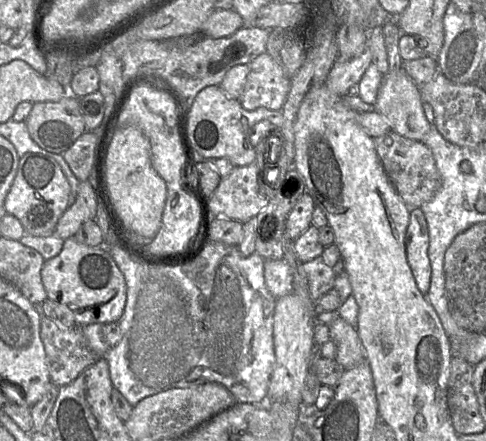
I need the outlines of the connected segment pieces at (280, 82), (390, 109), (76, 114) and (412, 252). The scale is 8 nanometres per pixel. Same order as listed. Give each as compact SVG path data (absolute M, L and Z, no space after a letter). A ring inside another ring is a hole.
M266 52L257 56L249 66L243 93L238 99L245 110L264 107L281 110L290 90L288 79L282 68Z
M401 67L383 75L374 107L388 121L391 131L409 139L423 141L431 125L425 116L423 103L419 86Z
M75 96L33 103L24 121L33 141L57 154L65 152L85 132L79 98Z
M411 209L406 232L406 255L418 289L426 296L431 283L431 264L428 256L429 232L424 213Z

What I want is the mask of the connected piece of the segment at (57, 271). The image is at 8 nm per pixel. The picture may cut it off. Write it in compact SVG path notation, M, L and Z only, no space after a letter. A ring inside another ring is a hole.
M69 237L57 256L44 261L41 279L48 299L67 307L79 326L118 322L124 312L125 278L106 247L90 247Z

